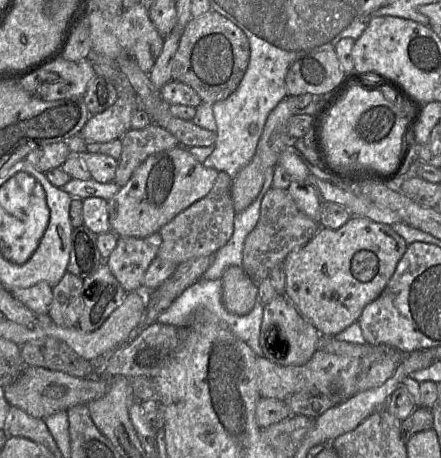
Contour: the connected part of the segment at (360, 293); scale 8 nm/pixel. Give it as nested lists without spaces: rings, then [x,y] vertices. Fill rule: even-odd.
[[[352,216],[338,229],[320,228],[309,242],[292,250],[283,261],[283,269],[286,276],[284,295],[295,306],[300,314],[314,326],[319,334],[334,336],[345,330],[351,324],[357,322],[365,306],[380,296],[392,277],[398,262],[406,251],[406,248],[407,243],[405,240],[395,233],[389,225],[374,222],[366,217]]]

